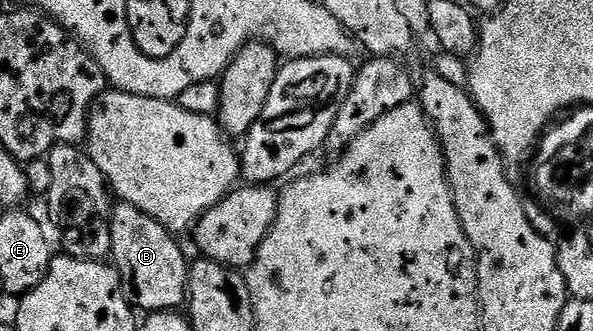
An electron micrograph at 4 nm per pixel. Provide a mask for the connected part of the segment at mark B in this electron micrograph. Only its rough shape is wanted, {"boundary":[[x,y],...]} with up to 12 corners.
{"boundary":[[112,207],[113,264],[138,311],[186,303],[190,261],[171,231]]}

